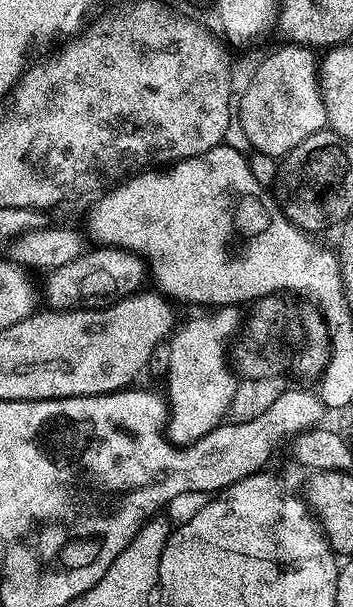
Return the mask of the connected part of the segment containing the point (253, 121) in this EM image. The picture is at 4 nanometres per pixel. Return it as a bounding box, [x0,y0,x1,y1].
[235,43,327,159]

